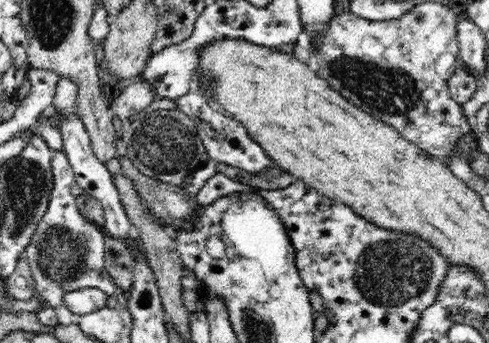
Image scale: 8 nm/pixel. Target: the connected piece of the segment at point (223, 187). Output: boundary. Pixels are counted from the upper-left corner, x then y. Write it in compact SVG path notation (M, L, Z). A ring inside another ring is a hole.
M220 172L214 173L206 183L204 187L198 191L195 195L197 203L197 210L195 213L200 213L202 209L208 207L211 203L214 203L219 197L230 195L231 193L256 193L255 188L242 184L241 182L234 181L230 177L225 176Z

